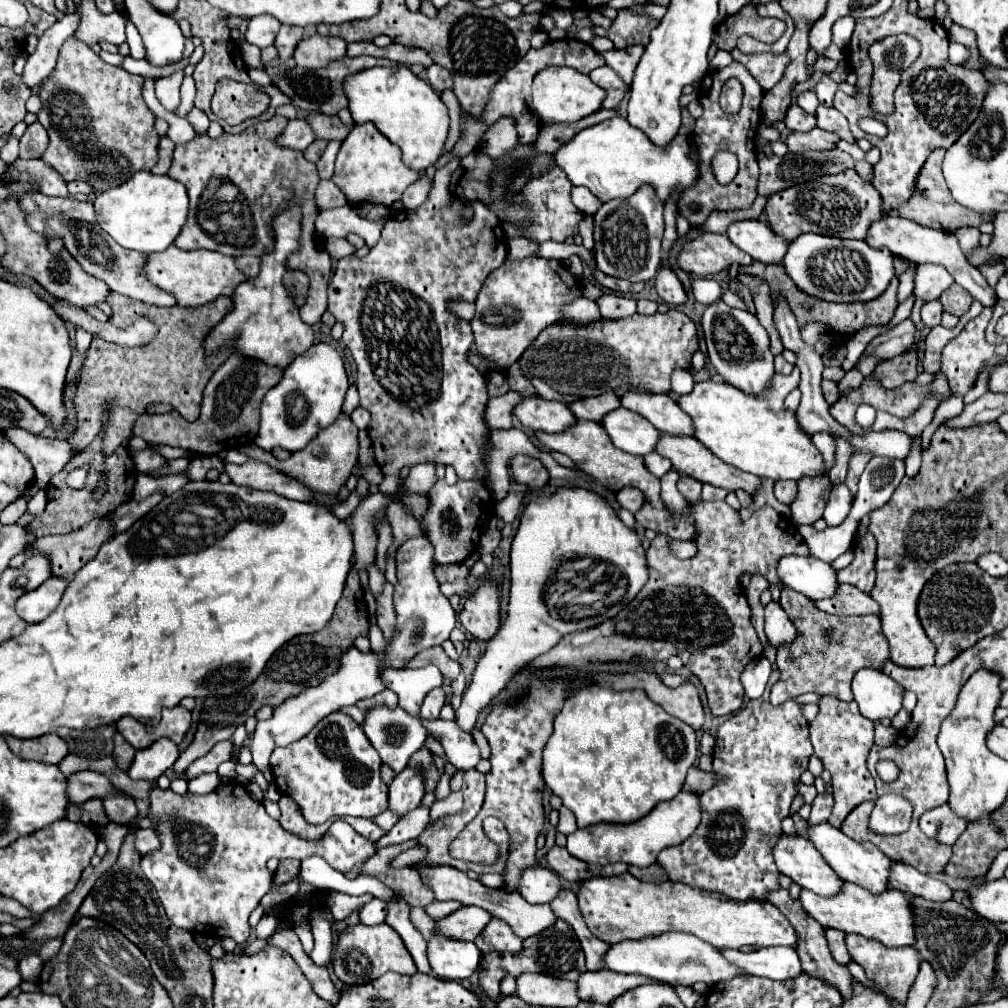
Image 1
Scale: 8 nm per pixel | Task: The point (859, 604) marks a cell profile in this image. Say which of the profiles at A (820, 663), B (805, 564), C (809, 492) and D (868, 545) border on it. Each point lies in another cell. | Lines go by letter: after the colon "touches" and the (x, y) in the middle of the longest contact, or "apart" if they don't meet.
A: touches (843, 614)
B: touches (828, 596)
C: apart
D: touches (859, 589)

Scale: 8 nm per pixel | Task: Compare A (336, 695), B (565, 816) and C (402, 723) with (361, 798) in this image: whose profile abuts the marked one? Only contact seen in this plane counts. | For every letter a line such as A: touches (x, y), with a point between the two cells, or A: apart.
A: touches (301, 736)
B: apart
C: touches (371, 744)

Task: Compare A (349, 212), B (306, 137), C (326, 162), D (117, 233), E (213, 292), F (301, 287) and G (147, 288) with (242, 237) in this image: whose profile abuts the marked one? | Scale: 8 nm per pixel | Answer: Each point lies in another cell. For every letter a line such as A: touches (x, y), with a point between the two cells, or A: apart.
A: touches (314, 222)
B: touches (277, 136)
C: touches (317, 171)
D: touches (188, 203)
E: touches (203, 249)
F: touches (309, 283)
G: apart

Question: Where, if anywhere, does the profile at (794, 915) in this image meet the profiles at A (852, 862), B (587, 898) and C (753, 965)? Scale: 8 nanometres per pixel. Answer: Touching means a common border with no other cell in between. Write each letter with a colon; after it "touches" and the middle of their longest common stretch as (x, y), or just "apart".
A: apart
B: touches (786, 918)
C: touches (799, 959)

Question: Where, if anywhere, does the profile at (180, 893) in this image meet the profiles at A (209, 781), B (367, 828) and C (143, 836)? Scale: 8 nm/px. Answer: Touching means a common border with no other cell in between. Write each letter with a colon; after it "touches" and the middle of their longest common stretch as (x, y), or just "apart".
A: touches (203, 794)
B: touches (358, 832)
C: touches (159, 842)

